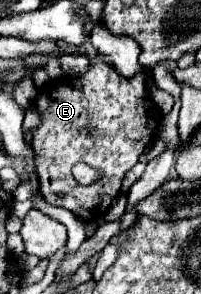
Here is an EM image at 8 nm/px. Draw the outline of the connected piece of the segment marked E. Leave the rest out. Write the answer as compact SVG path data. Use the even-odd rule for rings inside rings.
M99 55L91 57L91 65L85 73L75 77L63 77L63 81L53 83L53 89L41 93L37 97L37 113L41 115L41 125L31 129L31 147L35 155L35 171L39 177L39 187L51 205L65 207L71 213L75 213L81 221L99 221L111 207L113 199L119 195L121 181L125 173L139 163L139 157L147 151L147 147L153 143L151 135L151 117L155 117L155 131L159 127L161 115L153 105L153 99L147 89L147 73L149 69L143 69L135 73L133 77L123 77L113 65L105 63ZM75 163L89 163L93 169L101 171L101 179L91 185L79 185L75 177L71 175L71 167Z

